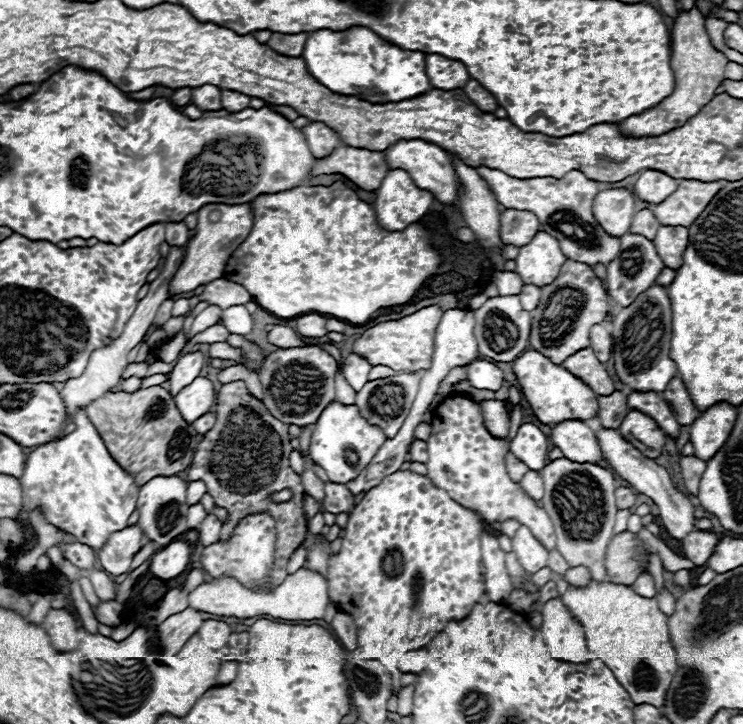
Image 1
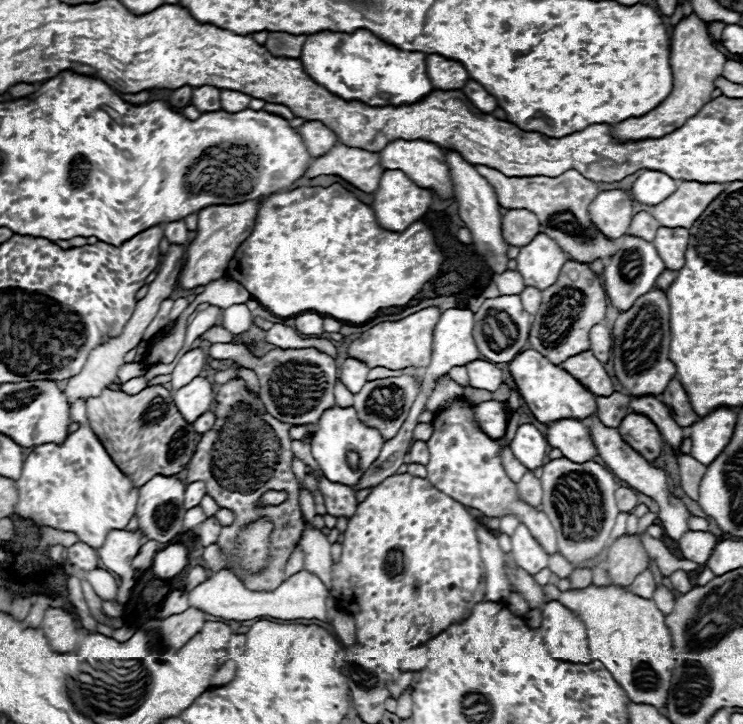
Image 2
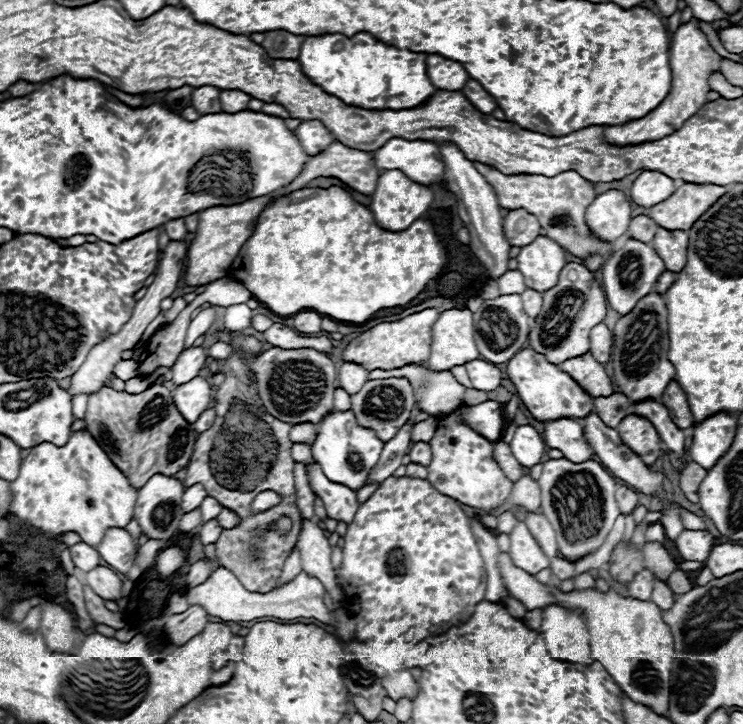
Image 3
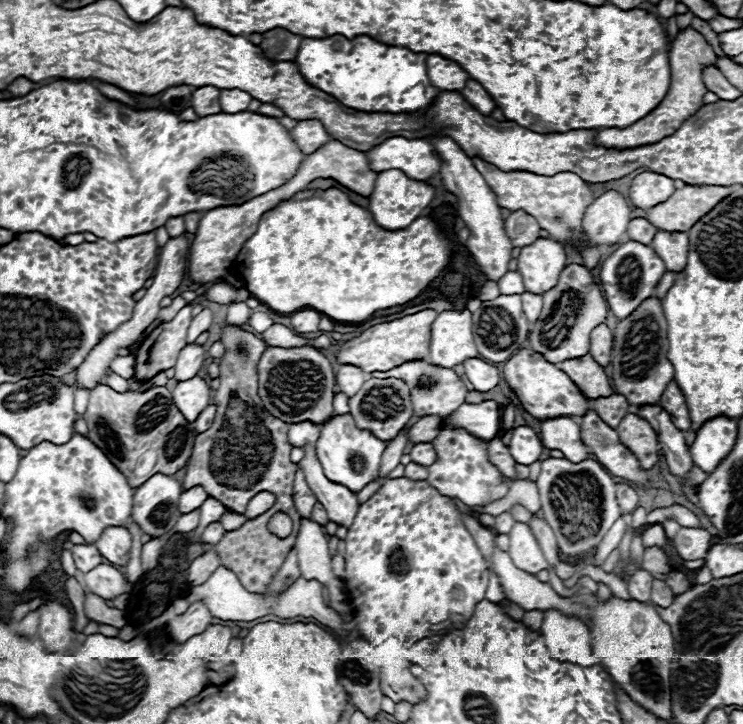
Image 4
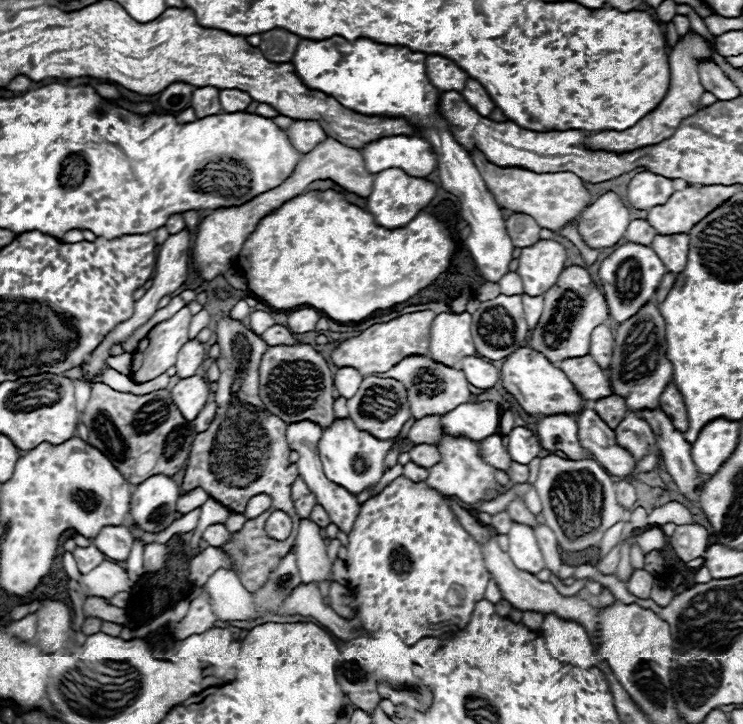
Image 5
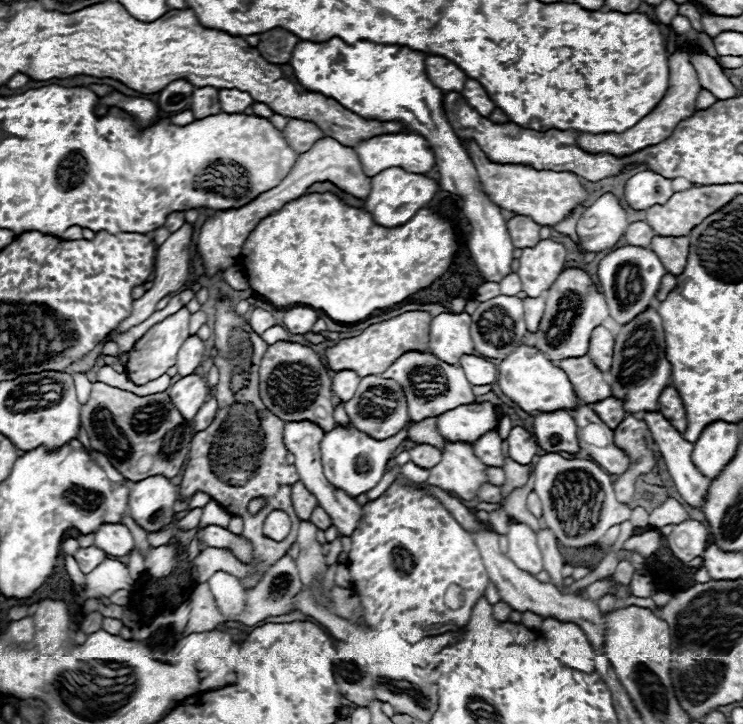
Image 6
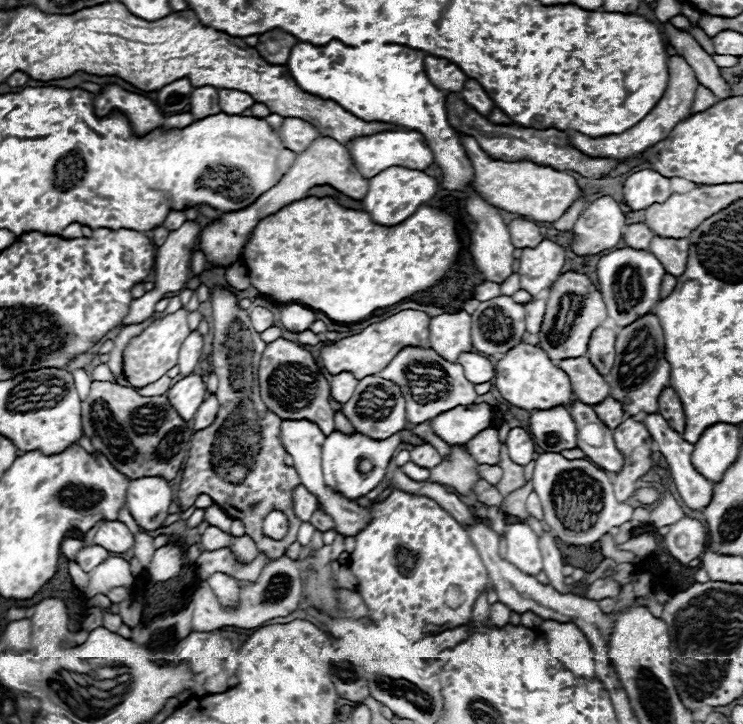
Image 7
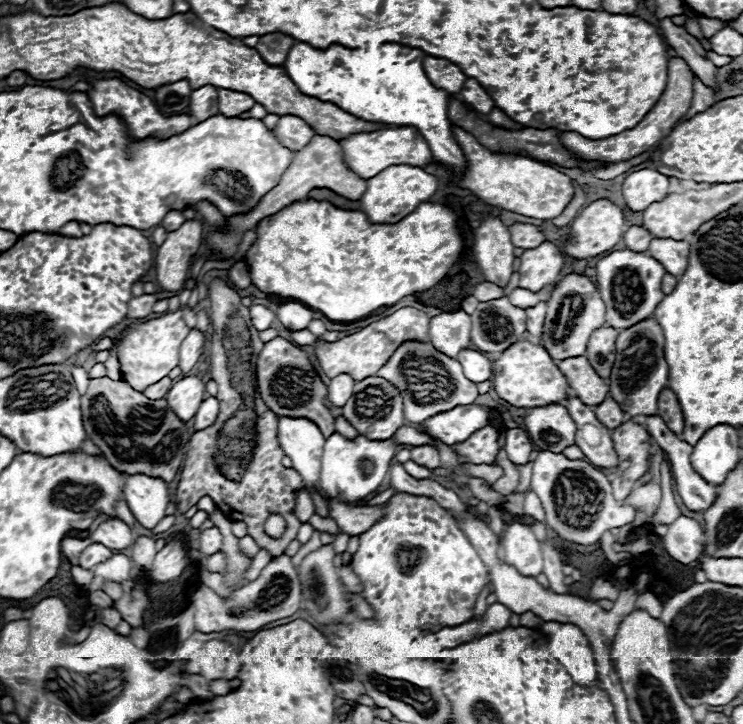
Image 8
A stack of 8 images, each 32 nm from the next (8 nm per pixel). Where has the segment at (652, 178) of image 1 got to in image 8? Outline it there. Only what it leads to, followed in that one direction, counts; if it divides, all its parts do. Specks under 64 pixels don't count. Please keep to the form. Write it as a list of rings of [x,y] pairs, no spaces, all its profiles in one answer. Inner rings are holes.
[[[644,168],[626,176],[622,184],[622,194],[624,194],[626,206],[634,212],[640,212],[640,210],[646,210],[646,206],[650,206],[652,202],[664,200],[670,194],[668,188],[670,188],[668,176],[652,168]]]

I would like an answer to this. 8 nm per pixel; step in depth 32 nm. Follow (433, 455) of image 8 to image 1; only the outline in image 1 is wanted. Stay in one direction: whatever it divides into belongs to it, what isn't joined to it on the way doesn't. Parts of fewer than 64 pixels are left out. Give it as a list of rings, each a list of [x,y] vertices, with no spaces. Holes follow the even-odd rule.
[[[414,440],[410,446],[410,460],[412,462],[428,462],[428,450],[426,450],[426,442],[424,440]]]

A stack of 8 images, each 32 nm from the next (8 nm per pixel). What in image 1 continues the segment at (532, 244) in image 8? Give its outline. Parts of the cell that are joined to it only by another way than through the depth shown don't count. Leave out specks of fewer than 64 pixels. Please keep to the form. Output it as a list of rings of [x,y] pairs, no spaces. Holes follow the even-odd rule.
[[[506,208],[500,212],[500,240],[504,244],[524,246],[540,230],[540,222],[532,212]]]

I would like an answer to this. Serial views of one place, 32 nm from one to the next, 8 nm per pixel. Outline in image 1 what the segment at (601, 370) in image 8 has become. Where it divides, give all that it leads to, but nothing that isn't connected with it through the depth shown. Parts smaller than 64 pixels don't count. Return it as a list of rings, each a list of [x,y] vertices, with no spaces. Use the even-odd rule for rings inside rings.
[[[594,324],[590,330],[590,346],[600,362],[608,362],[612,356],[612,334],[602,324]]]

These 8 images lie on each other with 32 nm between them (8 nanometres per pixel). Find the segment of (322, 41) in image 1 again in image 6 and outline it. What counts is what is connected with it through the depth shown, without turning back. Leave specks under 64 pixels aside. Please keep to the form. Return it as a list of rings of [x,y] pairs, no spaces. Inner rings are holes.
[[[330,38],[326,42],[298,42],[288,64],[306,90],[334,98],[336,102],[340,102],[348,110],[354,110],[356,114],[362,114],[364,118],[400,120],[430,142],[440,172],[440,186],[462,196],[462,214],[472,226],[472,232],[466,240],[472,260],[488,282],[500,282],[512,272],[510,264],[514,260],[514,246],[506,230],[506,220],[502,218],[500,208],[482,190],[478,172],[466,148],[452,132],[442,112],[444,92],[428,80],[424,60],[424,52],[416,52],[406,46],[374,44],[368,40],[346,44],[342,38]]]

